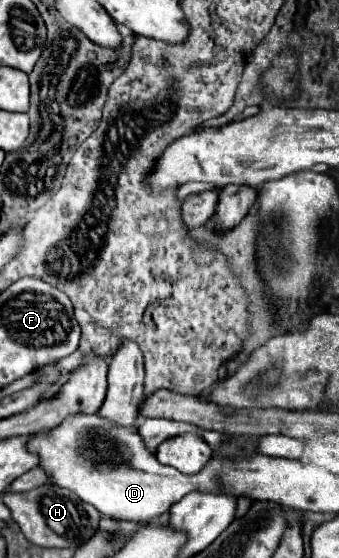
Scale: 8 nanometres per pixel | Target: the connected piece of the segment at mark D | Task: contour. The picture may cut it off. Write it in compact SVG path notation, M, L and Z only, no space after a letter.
M76 413L76 415L70 415L68 419L64 419L58 427L38 431L36 435L30 437L28 451L36 453L40 457L38 465L40 465L40 469L46 471L46 475L50 475L48 477L50 483L70 489L84 503L94 505L104 517L110 517L116 521L136 521L136 523L156 519L158 515L168 511L178 499L182 499L182 495L186 495L190 491L198 491L198 487L214 487L212 477L214 477L214 467L218 467L218 463L208 463L204 467L204 471L198 475L182 475L174 467L158 463L158 459L148 451L144 439L136 427L112 423L110 419L100 417L98 413L94 413L94 415Z

